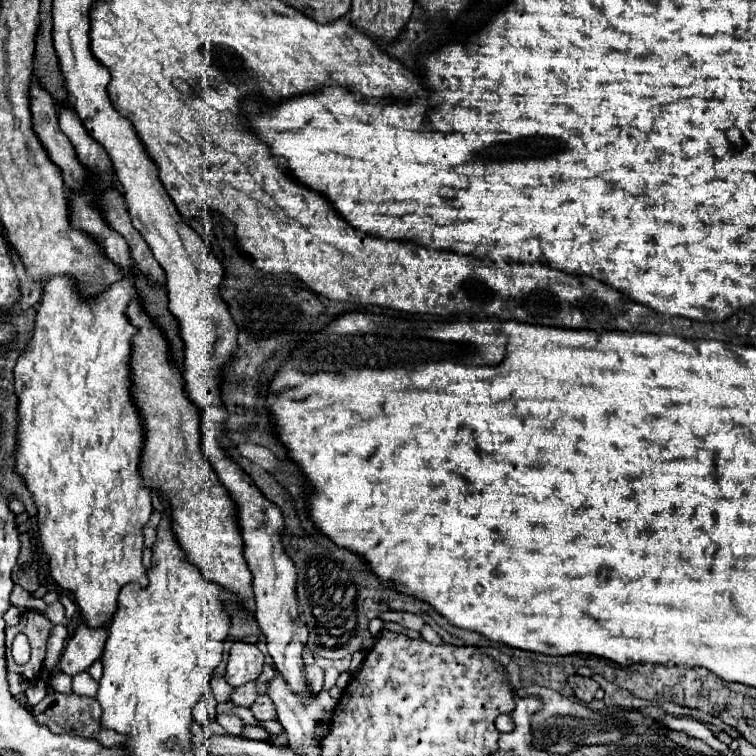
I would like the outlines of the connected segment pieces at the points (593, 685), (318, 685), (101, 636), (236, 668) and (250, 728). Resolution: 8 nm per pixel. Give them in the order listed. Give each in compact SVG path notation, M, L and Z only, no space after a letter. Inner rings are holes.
M579 674L569 676L567 682L573 688L575 696L579 700L583 700L583 702L591 702L593 696L595 696L595 692L597 692L597 688L599 688L599 684L593 678L585 678L585 676L579 676Z
M313 664L313 666L305 666L305 674L307 674L307 682L313 688L313 692L321 692L323 690L323 670Z
M81 624L65 646L65 652L59 664L61 670L71 676L87 670L95 660L101 658L107 636L109 636L107 626L89 628L87 624Z
M235 642L231 652L229 652L229 662L227 662L227 672L225 678L231 686L243 686L255 678L259 678L261 668L265 664L263 652L257 648L257 644L249 642Z
M247 724L243 736L253 738L253 740L271 740L271 734L263 726L259 726L259 724Z

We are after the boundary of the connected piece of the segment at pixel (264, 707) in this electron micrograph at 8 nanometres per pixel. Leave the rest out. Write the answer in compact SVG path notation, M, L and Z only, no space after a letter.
M261 694L257 696L257 700L251 704L249 708L253 712L253 716L259 720L259 722L267 722L267 720L277 720L277 712L275 712L275 704L271 702L269 696Z

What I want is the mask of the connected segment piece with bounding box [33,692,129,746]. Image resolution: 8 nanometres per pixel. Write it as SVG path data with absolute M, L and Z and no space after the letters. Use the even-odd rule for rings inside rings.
M47 694L33 710L33 716L39 724L45 724L53 734L73 734L73 736L81 736L81 738L95 738L97 742L101 742L103 746L121 746L123 742L129 740L129 736L123 736L115 730L107 730L101 728L99 720L101 720L101 706L95 698L85 698L85 696L77 696L77 694Z

